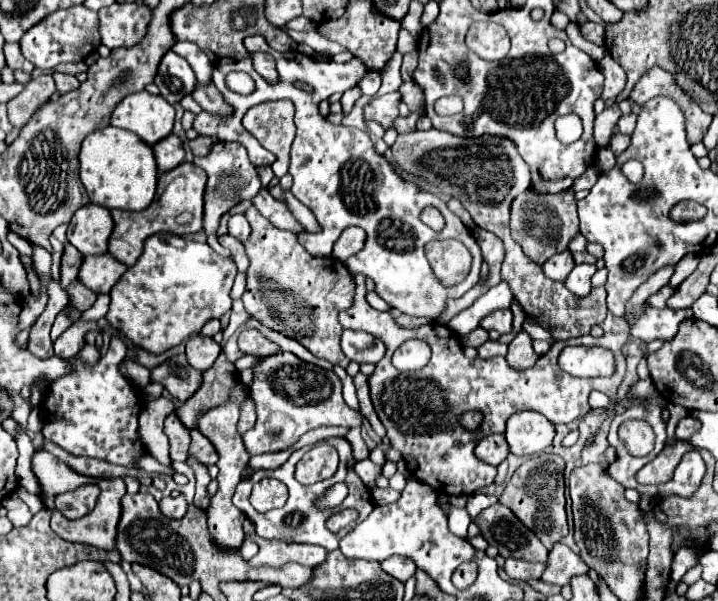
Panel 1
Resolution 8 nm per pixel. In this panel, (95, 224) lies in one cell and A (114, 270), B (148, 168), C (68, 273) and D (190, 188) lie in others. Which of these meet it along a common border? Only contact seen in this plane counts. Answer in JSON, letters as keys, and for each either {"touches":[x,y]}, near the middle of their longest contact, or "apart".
{"A":{"touches":[95,255]},"B":{"touches":[100,205]},"C":{"touches":[76,248]},"D":{"touches":[112,230]}}

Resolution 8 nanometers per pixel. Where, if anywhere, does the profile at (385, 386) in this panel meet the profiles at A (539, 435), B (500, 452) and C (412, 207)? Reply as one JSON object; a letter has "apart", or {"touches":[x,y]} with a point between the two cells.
{"A":{"touches":[528,410]},"B":{"touches":[476,445]},"C":{"touches":[361,273]}}

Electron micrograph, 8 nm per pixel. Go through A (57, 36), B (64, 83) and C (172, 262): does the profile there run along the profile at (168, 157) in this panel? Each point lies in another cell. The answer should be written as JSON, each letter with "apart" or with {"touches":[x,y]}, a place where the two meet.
{"A":"apart","B":"apart","C":"apart"}

